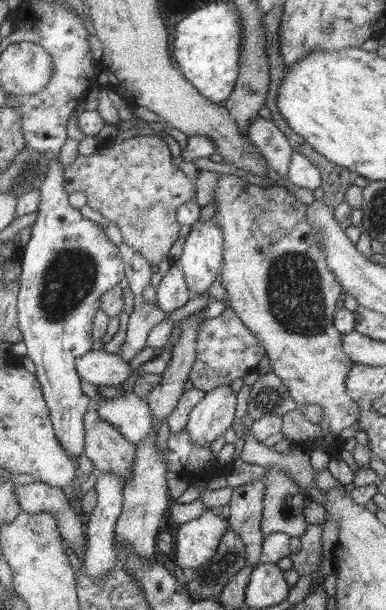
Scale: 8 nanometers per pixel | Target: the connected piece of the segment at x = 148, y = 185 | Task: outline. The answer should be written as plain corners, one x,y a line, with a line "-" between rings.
153,132
125,139
116,144
109,141
105,145
106,156
91,157
79,154
77,159
64,168
64,189
70,194
76,190
87,196
87,205
101,213
109,222
115,223
121,230
123,242
141,254
152,266
159,265
167,255
173,243
179,239
181,225
177,223
177,207
193,199
195,185
183,170
173,164
173,157
163,138

